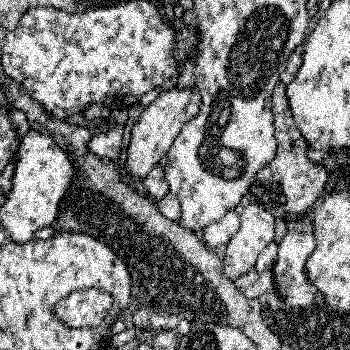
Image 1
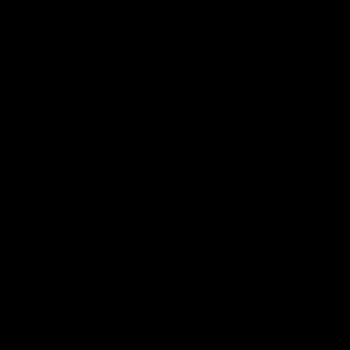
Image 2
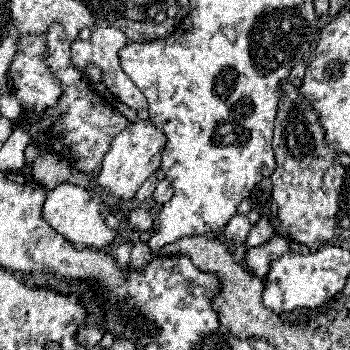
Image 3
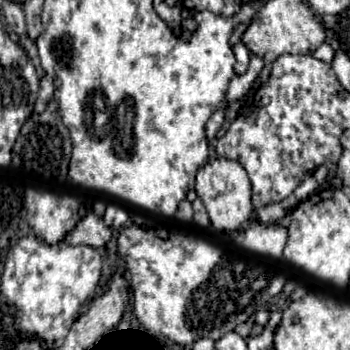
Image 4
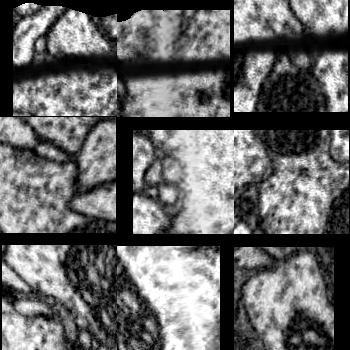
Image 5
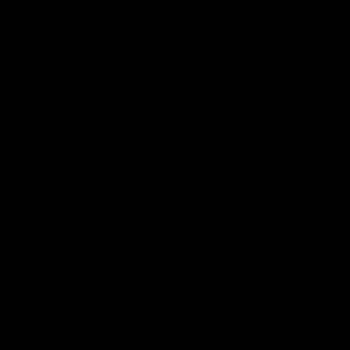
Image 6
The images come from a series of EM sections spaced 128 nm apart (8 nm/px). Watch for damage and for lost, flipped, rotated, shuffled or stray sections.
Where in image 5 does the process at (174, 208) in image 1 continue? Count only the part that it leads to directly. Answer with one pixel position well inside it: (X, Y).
(170, 168)

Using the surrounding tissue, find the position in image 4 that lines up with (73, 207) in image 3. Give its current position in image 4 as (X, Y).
(267, 235)

